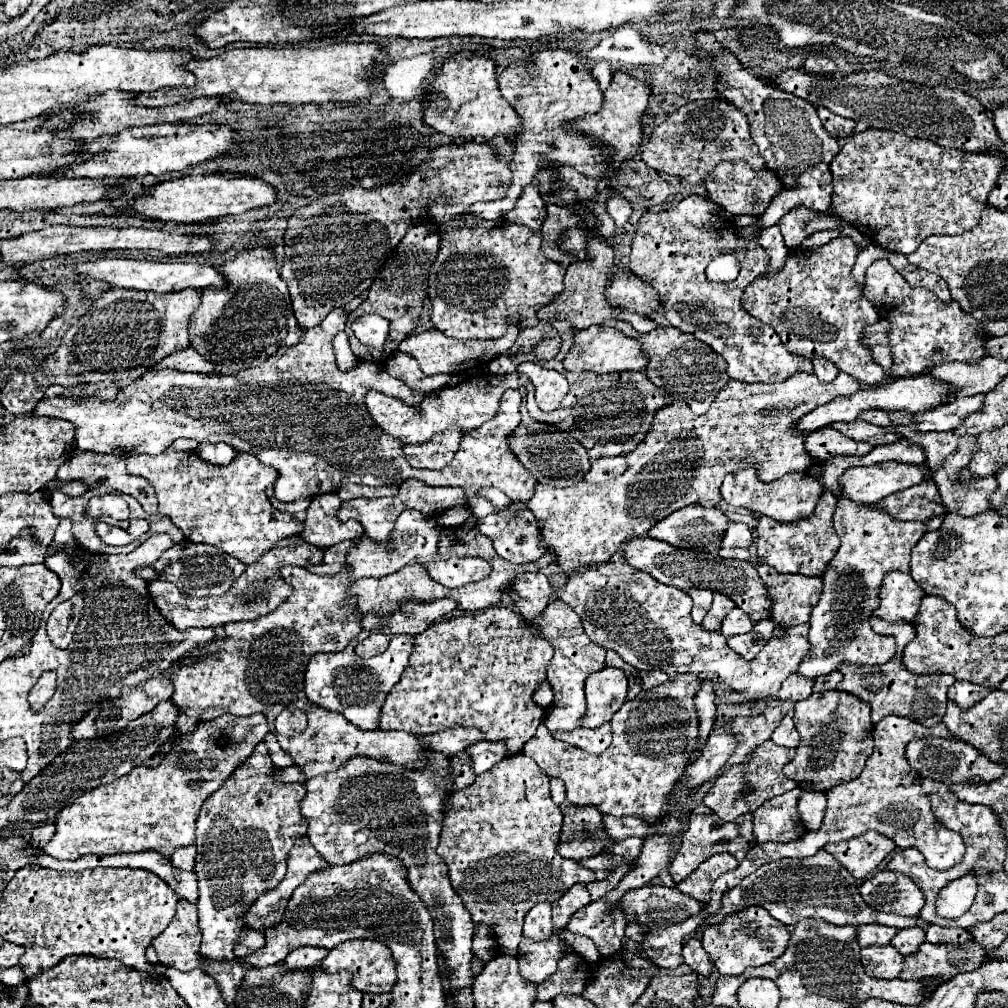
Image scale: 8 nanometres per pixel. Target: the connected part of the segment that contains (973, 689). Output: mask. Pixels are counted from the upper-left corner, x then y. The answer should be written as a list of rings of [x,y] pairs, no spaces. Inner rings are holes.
[[[955,680],[955,684],[949,688],[949,700],[957,702],[961,708],[969,708],[971,704],[983,700],[983,696],[987,696],[993,688],[981,688],[979,684],[973,682],[963,682],[963,680]]]

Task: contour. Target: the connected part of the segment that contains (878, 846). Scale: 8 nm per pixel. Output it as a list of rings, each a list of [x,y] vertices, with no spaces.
[[[865,832],[851,840],[831,842],[825,850],[833,854],[857,880],[863,880],[885,860],[891,850],[895,850],[895,842],[879,832]]]

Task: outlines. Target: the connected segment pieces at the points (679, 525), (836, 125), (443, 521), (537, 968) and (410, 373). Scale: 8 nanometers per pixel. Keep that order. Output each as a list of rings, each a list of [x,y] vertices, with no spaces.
[[[689,504],[679,512],[673,512],[649,530],[655,540],[665,540],[677,548],[711,552],[713,544],[719,548],[729,518],[721,508],[701,508],[699,504]]]
[[[819,108],[819,118],[821,118],[823,126],[827,128],[827,132],[829,132],[833,138],[845,138],[847,134],[851,134],[851,132],[855,130],[855,122],[853,122],[853,120],[835,116],[833,112],[827,112],[825,108]]]
[[[453,508],[451,512],[445,512],[445,516],[437,516],[435,522],[437,524],[441,524],[441,526],[461,526],[467,518],[471,518],[473,516],[473,512],[471,512],[471,508]]]
[[[553,932],[547,940],[531,940],[523,936],[517,952],[519,970],[529,982],[541,984],[557,970],[559,960],[571,952],[573,948],[559,936],[559,932]]]
[[[393,352],[387,360],[385,360],[385,372],[389,376],[395,376],[399,380],[403,380],[407,386],[413,388],[413,392],[421,392],[421,394],[429,394],[433,390],[439,390],[443,386],[447,386],[451,382],[451,374],[435,374],[435,376],[425,376],[417,362],[403,352]]]

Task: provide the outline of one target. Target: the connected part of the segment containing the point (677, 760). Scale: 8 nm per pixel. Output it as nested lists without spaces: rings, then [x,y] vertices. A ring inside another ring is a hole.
[[[691,674],[675,676],[665,684],[659,684],[657,690],[639,692],[635,700],[627,700],[611,718],[613,726],[613,742],[601,754],[589,754],[581,748],[575,748],[563,740],[553,738],[551,730],[545,726],[545,718],[541,720],[537,734],[523,746],[523,754],[531,756],[541,770],[549,776],[557,776],[567,786],[567,802],[577,806],[595,806],[601,814],[613,816],[639,816],[645,822],[653,824],[667,806],[669,794],[675,788],[675,782],[683,774],[683,760],[687,760],[687,752],[691,752],[691,744],[695,744],[697,736],[697,716],[693,706],[693,696],[699,690],[699,678]]]

